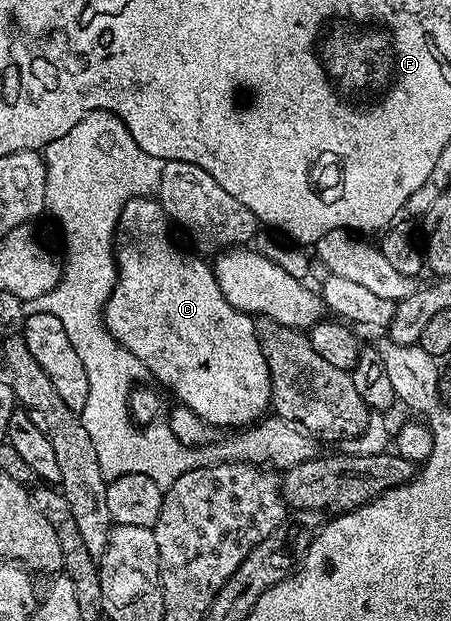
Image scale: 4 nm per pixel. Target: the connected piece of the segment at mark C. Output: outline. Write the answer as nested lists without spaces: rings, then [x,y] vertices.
[[[153,196],[137,197],[132,199],[124,207],[124,211],[118,220],[116,230],[116,268],[118,279],[114,282],[114,290],[110,292],[110,298],[106,301],[104,310],[104,324],[110,330],[111,335],[127,349],[136,359],[140,359],[143,370],[150,373],[162,385],[167,385],[172,392],[178,396],[177,400],[181,404],[188,406],[199,419],[206,422],[207,426],[214,425],[244,425],[250,427],[255,424],[271,408],[270,403],[270,372],[268,363],[264,363],[264,351],[260,351],[260,343],[256,335],[256,321],[249,313],[242,313],[220,291],[220,285],[216,283],[213,268],[206,265],[198,257],[193,257],[190,253],[185,253],[180,246],[174,242],[174,237],[170,234],[172,222],[170,216],[164,211],[164,207]]]

